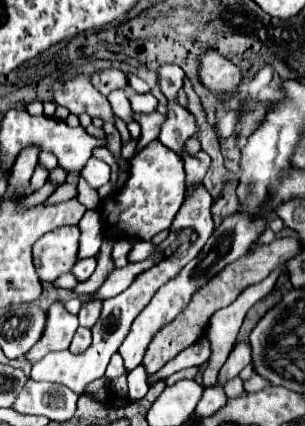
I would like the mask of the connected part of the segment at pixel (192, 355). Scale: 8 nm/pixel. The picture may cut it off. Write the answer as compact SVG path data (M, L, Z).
M202 337L198 343L190 345L188 349L184 349L176 359L172 359L168 365L164 365L162 371L150 375L150 383L154 383L156 379L166 379L168 375L184 369L184 367L196 367L196 365L204 365L210 357L210 341L206 341L206 337Z

